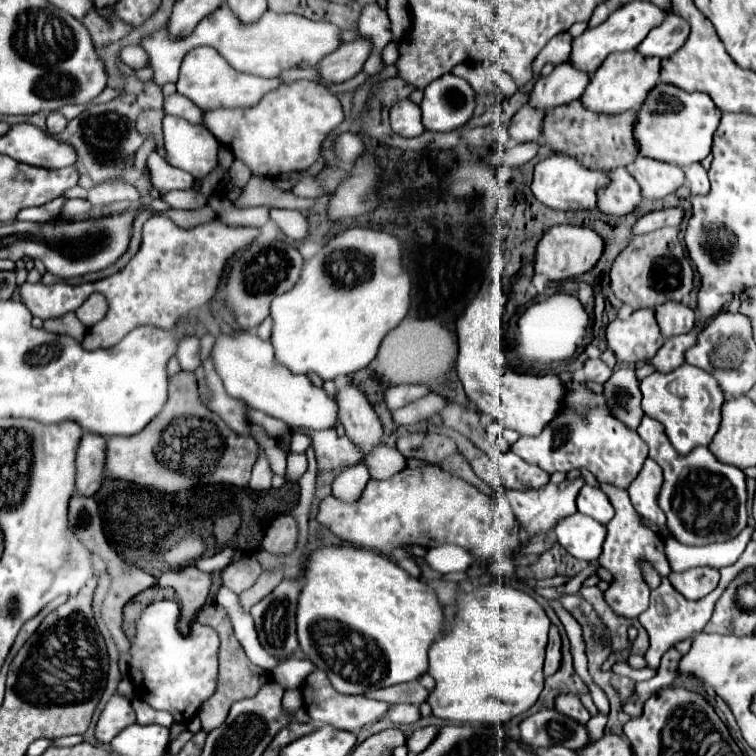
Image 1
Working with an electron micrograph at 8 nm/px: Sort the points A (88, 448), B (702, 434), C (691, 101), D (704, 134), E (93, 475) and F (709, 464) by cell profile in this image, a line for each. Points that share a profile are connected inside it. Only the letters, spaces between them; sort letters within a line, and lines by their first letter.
A E
B
C D
F

